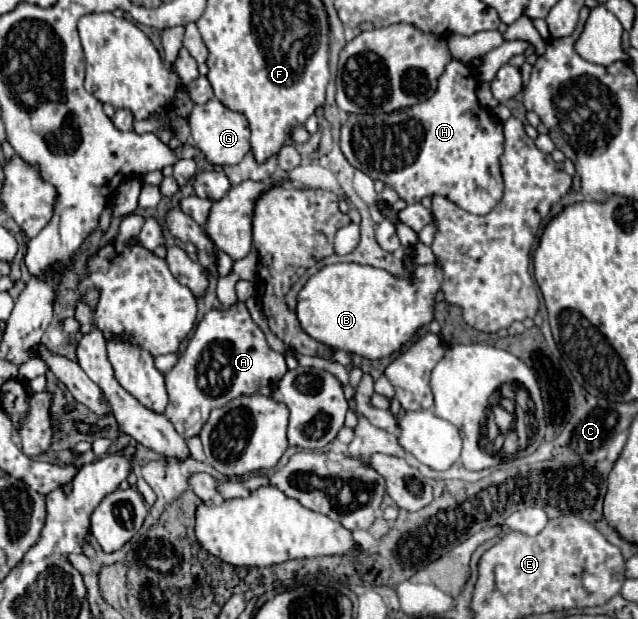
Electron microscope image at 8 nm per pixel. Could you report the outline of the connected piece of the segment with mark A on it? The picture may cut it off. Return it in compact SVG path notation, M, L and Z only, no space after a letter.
M235 303L229 309L211 309L199 321L177 365L165 375L169 393L165 417L181 437L199 435L213 409L227 405L239 395L257 393L263 385L275 387L285 373L285 357L269 349L263 331L253 323L245 303Z

